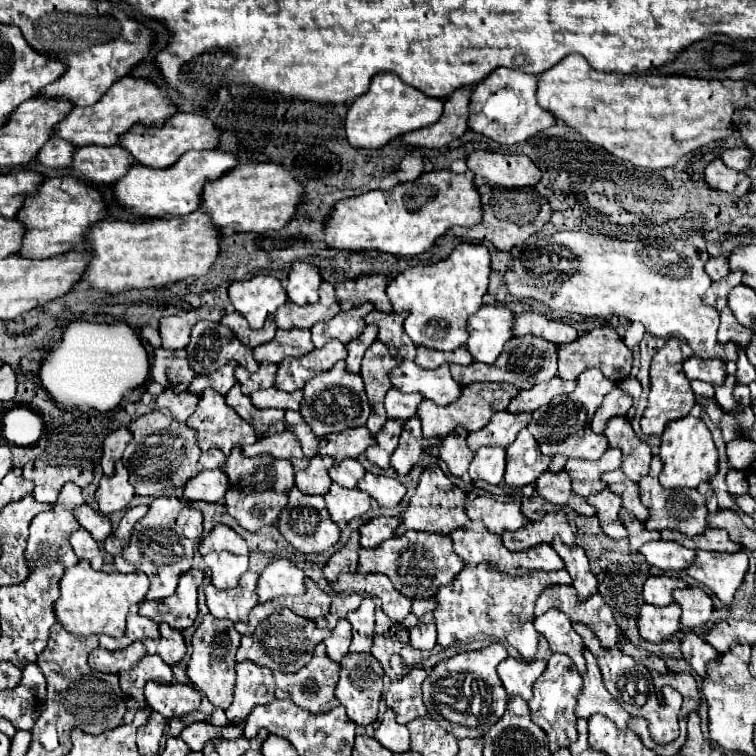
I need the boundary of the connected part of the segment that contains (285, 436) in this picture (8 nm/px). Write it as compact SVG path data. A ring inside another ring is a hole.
M287 430L281 432L281 434L275 434L275 436L261 438L261 440L257 440L257 444L245 446L243 454L247 458L261 456L261 454L269 454L273 458L285 458L285 460L291 460L291 462L299 462L299 470L305 470L309 466L309 460L303 456L299 442Z

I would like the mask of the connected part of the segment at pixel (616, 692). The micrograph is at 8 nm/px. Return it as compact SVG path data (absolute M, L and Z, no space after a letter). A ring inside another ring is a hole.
M575 622L573 624L575 632L583 638L585 642L585 648L593 652L593 656L597 658L597 664L601 668L601 674L603 674L603 682L605 682L605 688L607 692L613 696L613 700L617 704L621 704L621 708L625 708L631 716L641 716L645 718L649 724L651 724L651 736L653 738L665 738L665 742L673 742L677 736L679 736L679 710L681 710L681 702L683 702L683 696L673 692L673 702L669 702L667 706L661 706L657 702L657 694L655 694L655 688L653 688L653 678L649 674L649 670L643 666L643 664L637 664L631 656L623 654L617 646L615 648L601 648L597 636L585 626L585 624L579 624Z

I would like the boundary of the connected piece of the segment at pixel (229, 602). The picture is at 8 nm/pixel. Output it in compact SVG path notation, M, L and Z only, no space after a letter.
M245 572L237 588L217 590L215 586L205 588L207 608L217 618L227 618L231 622L247 622L249 612L259 604L257 600L257 578L255 572Z

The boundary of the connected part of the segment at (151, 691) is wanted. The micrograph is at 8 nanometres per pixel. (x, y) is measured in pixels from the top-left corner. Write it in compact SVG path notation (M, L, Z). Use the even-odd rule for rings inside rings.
M149 682L145 684L145 698L147 704L163 714L165 718L179 718L199 708L201 696L199 692L189 684L157 684Z

